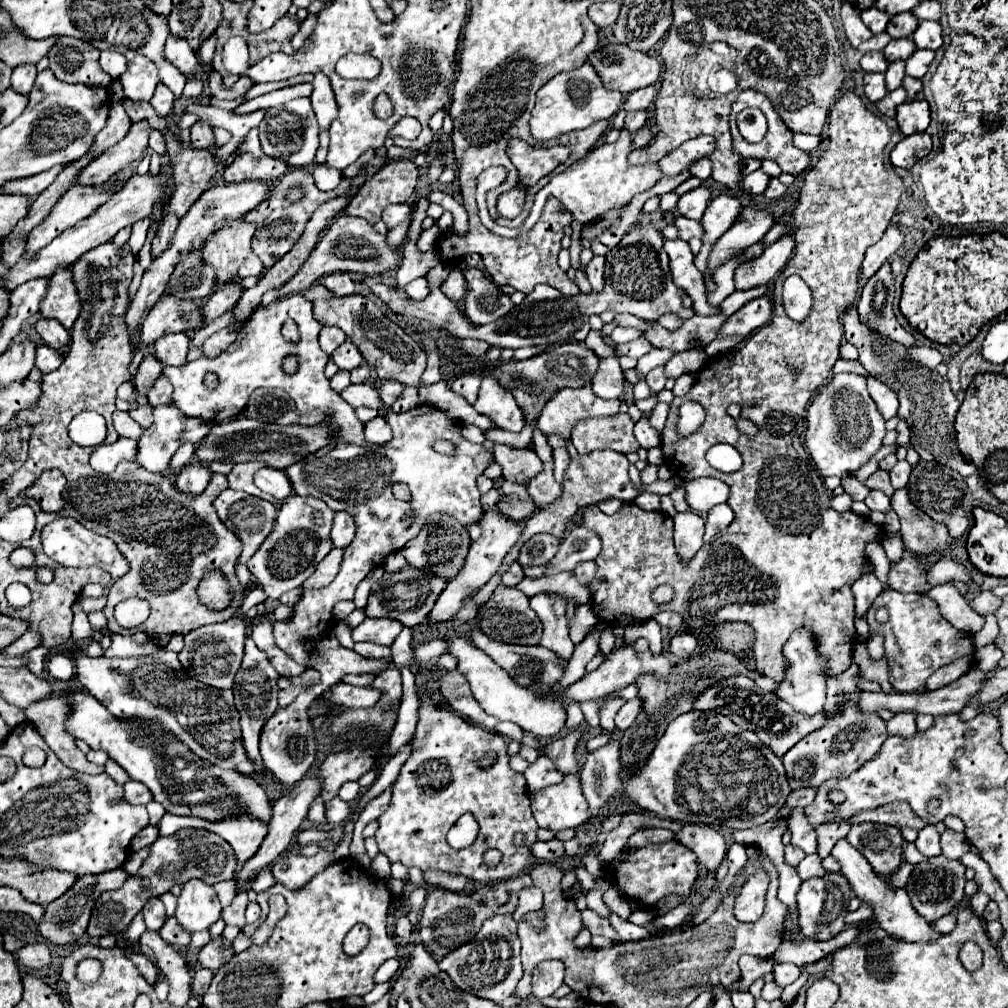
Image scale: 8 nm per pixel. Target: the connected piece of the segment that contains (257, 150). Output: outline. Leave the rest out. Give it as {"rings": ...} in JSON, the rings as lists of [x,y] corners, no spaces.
{"rings":[[[252,128],[246,138],[240,142],[238,150],[236,150],[236,156],[240,154],[252,154],[252,158],[260,158],[262,156],[262,148],[260,148],[260,142],[258,142],[258,128]]]}

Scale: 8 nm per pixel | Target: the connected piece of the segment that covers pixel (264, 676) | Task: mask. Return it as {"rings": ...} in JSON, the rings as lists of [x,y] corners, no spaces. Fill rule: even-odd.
{"rings":[[[246,638],[246,648],[244,648],[244,660],[242,666],[236,674],[236,682],[234,682],[234,702],[236,708],[240,712],[242,718],[242,742],[244,748],[248,752],[248,756],[256,762],[258,770],[264,770],[262,760],[260,760],[260,752],[258,752],[258,738],[260,738],[260,730],[266,724],[266,720],[276,712],[278,702],[276,702],[276,694],[278,694],[278,686],[276,686],[278,674],[276,670],[270,666],[266,654],[260,654],[260,650],[256,648],[256,644],[252,642],[252,638]]]}

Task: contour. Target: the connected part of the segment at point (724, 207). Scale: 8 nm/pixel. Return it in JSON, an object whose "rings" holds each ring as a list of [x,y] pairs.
{"rings":[[[718,194],[716,198],[710,200],[704,216],[702,216],[702,226],[706,232],[704,246],[702,248],[712,248],[712,244],[732,226],[732,222],[738,218],[742,204],[738,198],[730,194]]]}

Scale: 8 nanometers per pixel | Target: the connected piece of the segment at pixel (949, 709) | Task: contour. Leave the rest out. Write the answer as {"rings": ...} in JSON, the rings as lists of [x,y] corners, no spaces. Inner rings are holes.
{"rings":[[[968,670],[964,676],[960,676],[956,682],[948,684],[948,686],[942,686],[938,690],[918,690],[918,692],[890,692],[890,694],[884,694],[884,692],[860,692],[860,698],[858,698],[858,710],[870,714],[870,712],[880,712],[880,710],[890,710],[894,714],[898,712],[912,712],[912,714],[930,714],[930,716],[940,716],[940,714],[956,714],[960,712],[970,700],[972,696],[976,694],[976,690],[980,688],[982,680],[988,678],[986,672],[982,670]]]}

